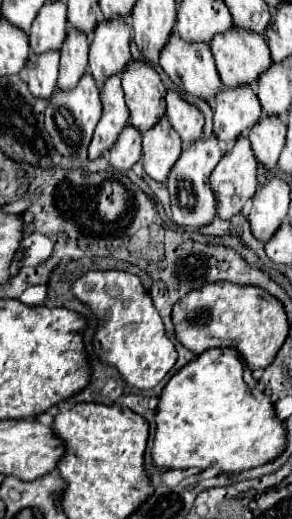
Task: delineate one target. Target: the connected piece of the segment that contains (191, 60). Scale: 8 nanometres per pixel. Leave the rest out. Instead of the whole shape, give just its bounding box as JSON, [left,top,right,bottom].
[160,32,222,102]

